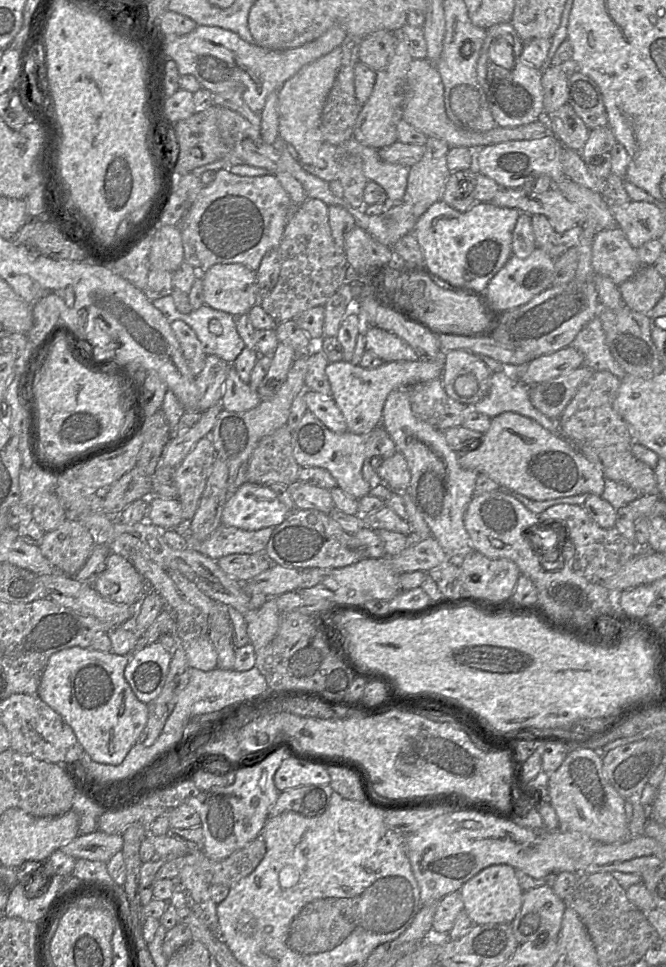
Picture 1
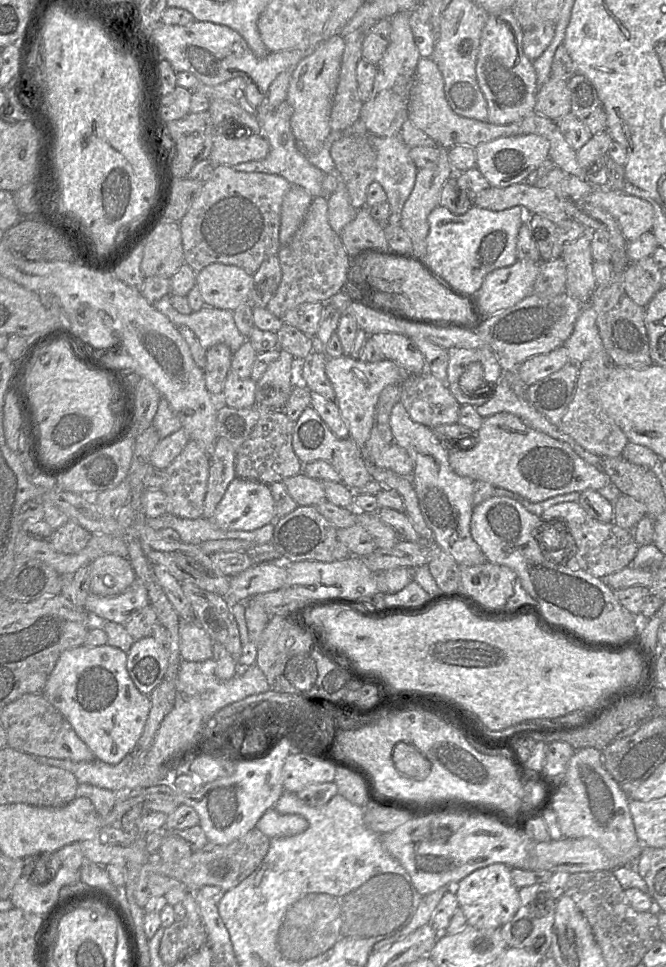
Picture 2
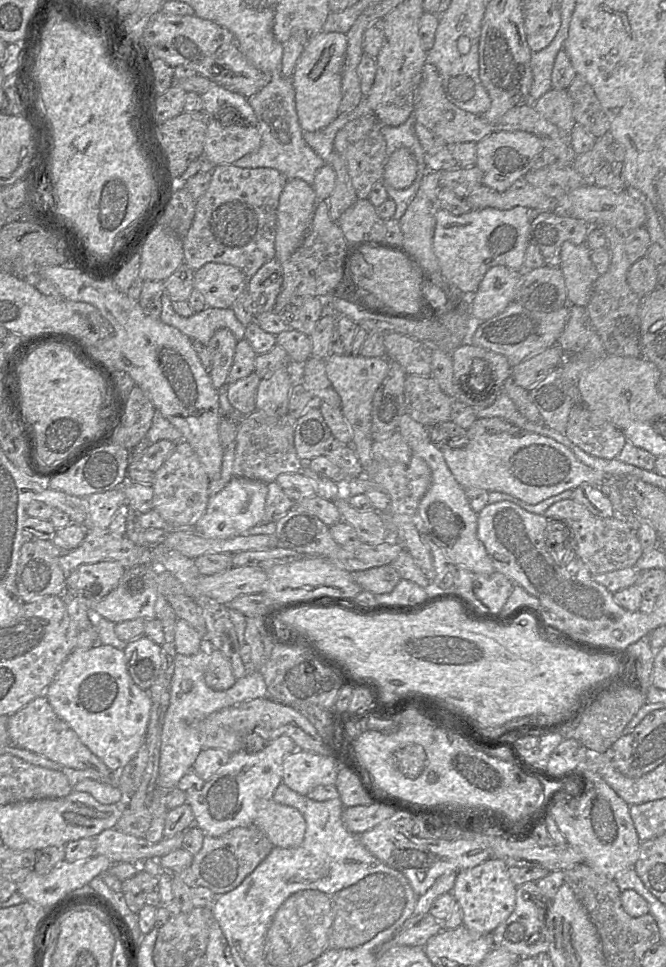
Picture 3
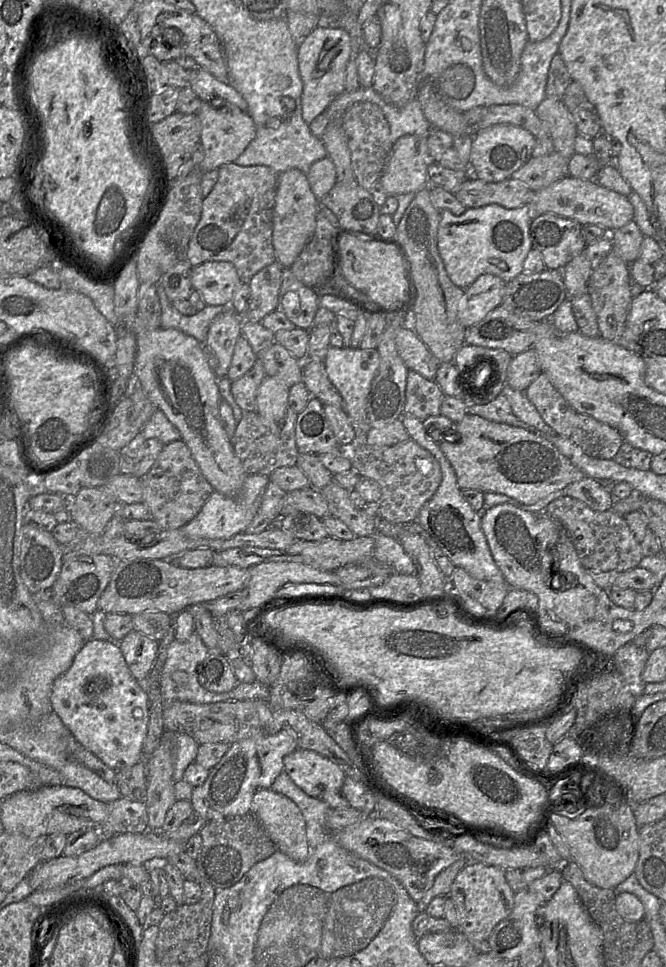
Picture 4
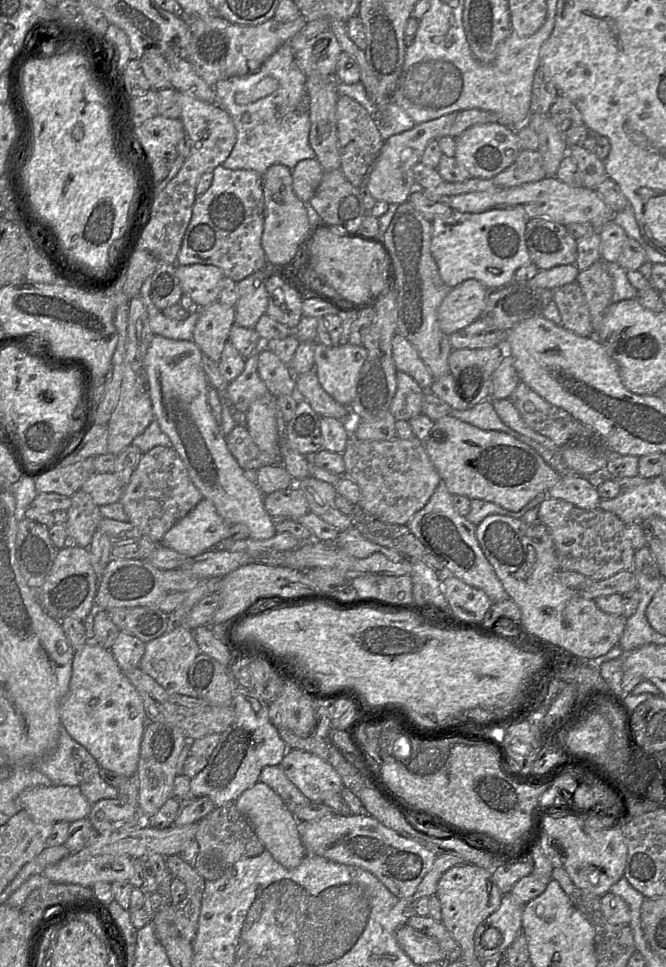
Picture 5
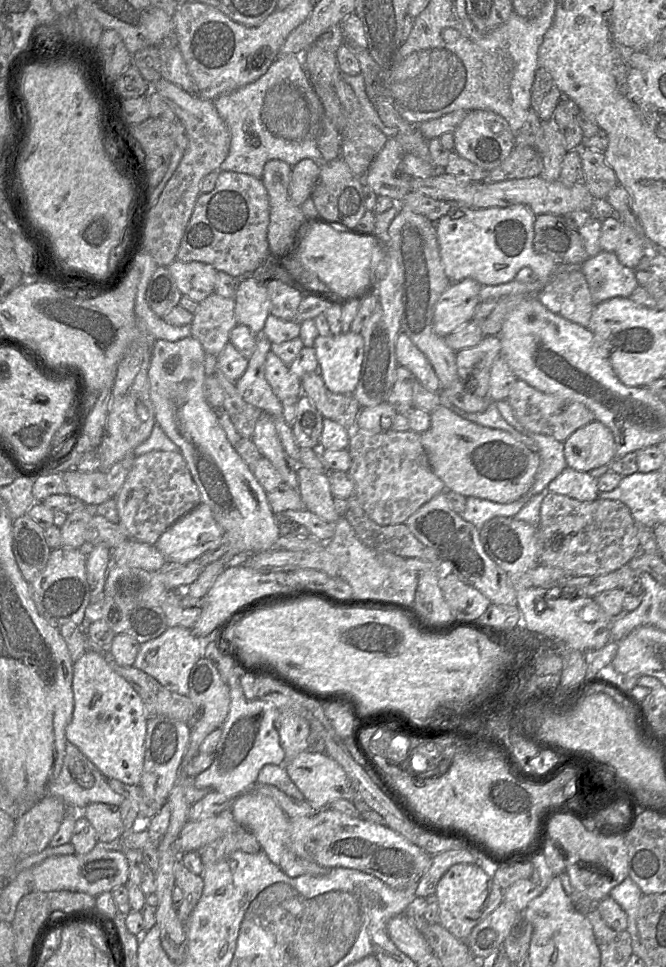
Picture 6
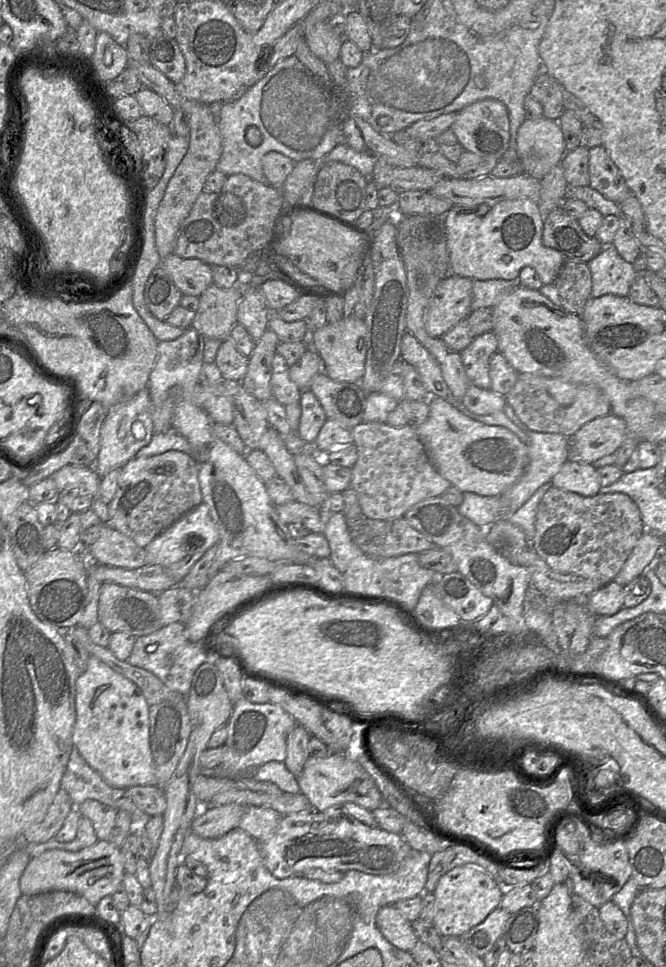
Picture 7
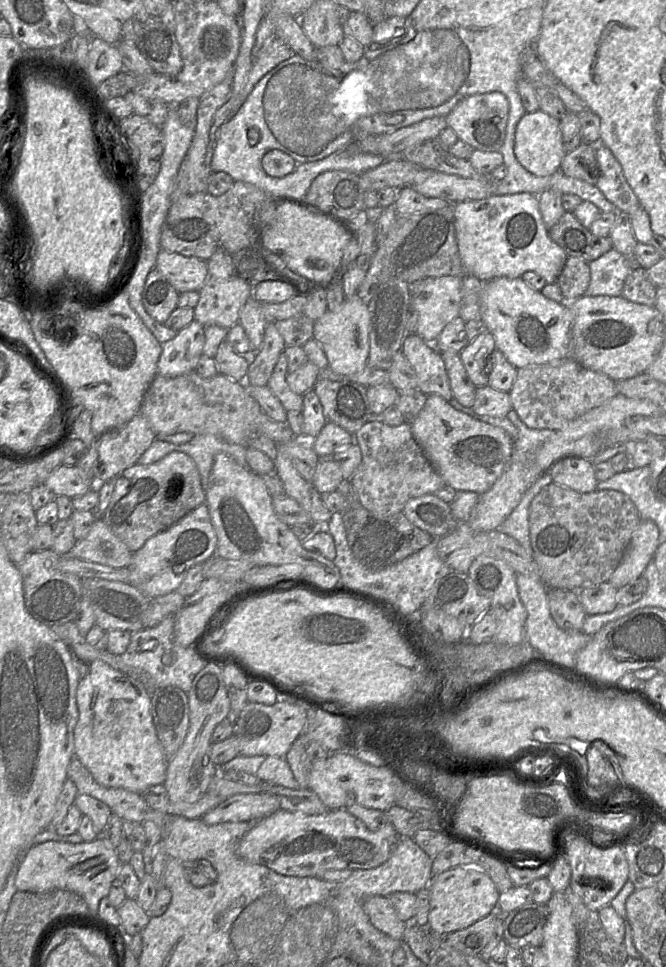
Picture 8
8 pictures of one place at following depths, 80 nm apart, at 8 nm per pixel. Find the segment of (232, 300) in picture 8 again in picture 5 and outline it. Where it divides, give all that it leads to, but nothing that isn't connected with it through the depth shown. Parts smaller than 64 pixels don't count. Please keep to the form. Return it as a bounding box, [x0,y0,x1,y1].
[193,302,235,362]

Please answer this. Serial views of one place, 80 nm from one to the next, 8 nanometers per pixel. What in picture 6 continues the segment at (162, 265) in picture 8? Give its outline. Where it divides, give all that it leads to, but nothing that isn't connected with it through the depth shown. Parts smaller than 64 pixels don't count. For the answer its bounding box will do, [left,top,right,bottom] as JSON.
[167,260,217,303]

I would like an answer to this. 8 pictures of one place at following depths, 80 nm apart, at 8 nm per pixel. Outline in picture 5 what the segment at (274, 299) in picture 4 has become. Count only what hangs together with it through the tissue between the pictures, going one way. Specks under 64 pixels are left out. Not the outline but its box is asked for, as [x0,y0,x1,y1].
[234,271,267,329]

